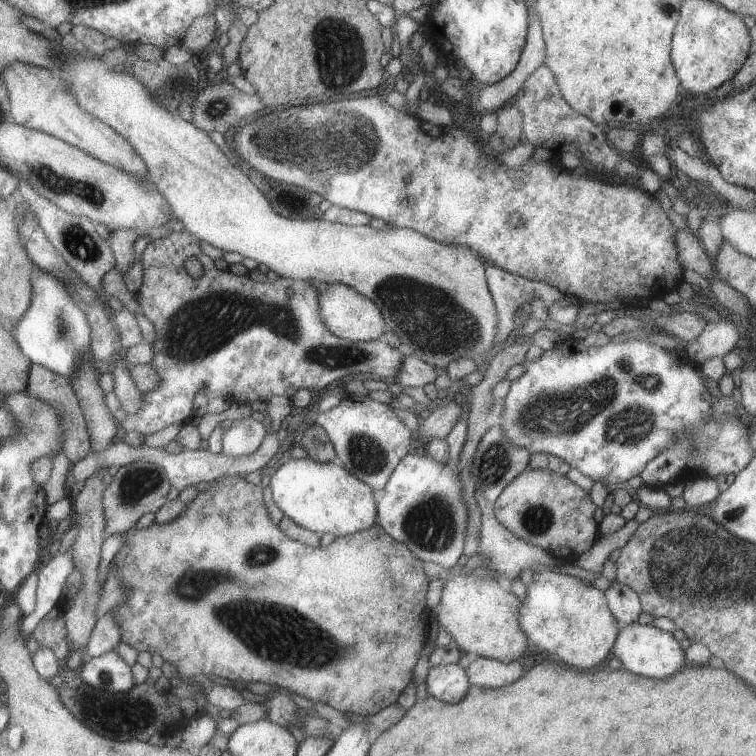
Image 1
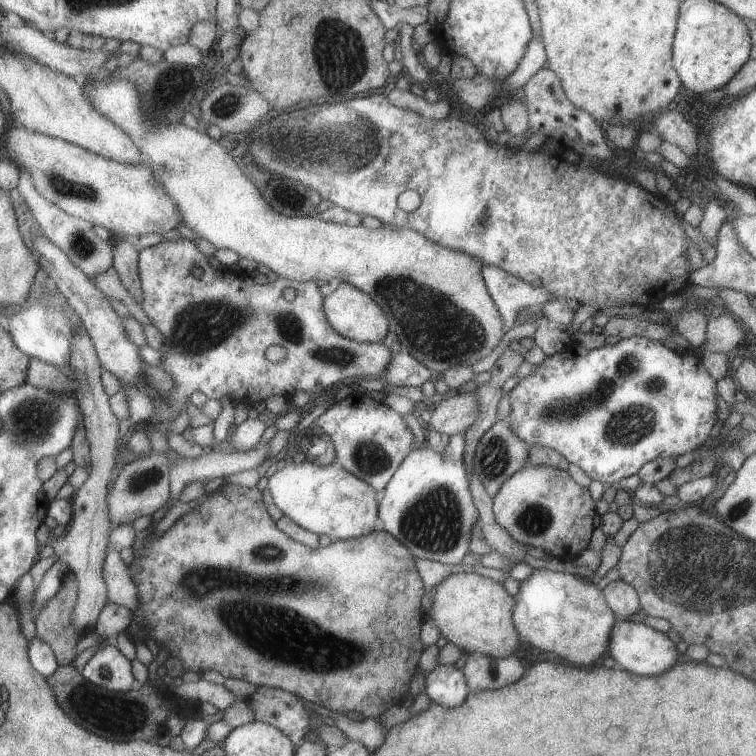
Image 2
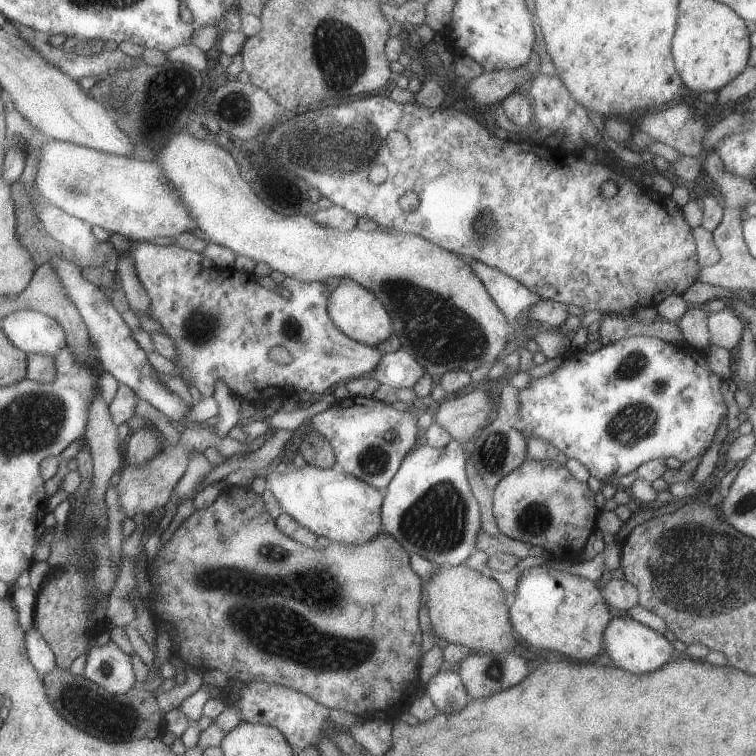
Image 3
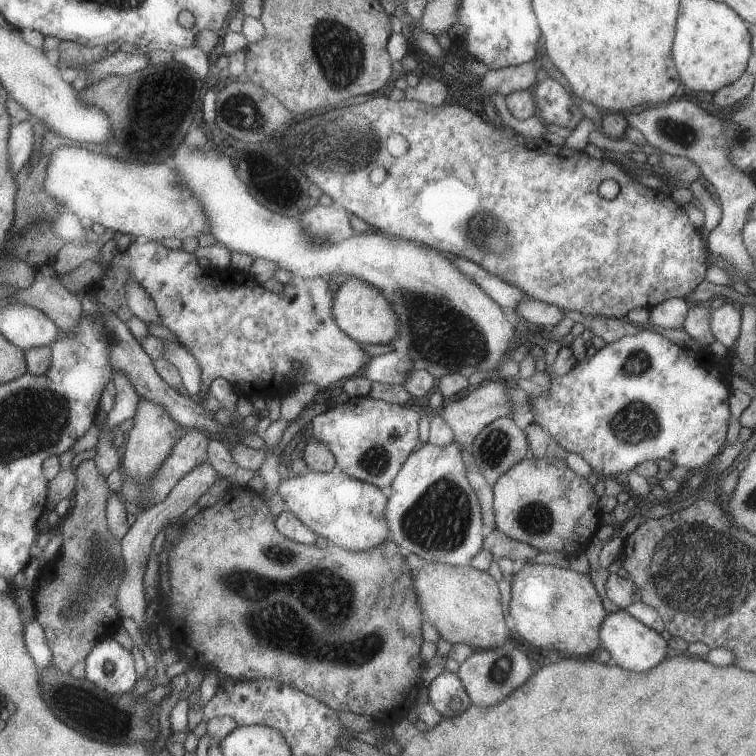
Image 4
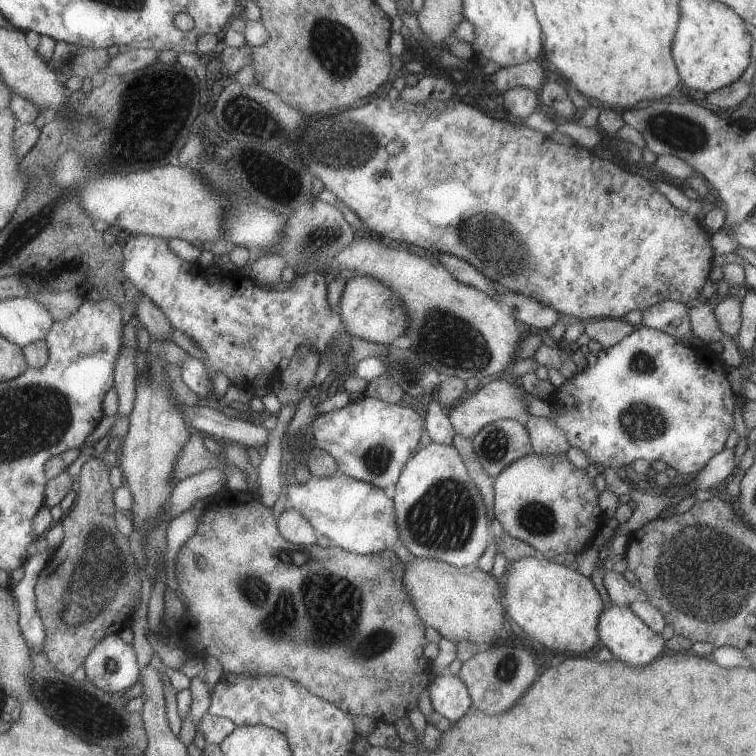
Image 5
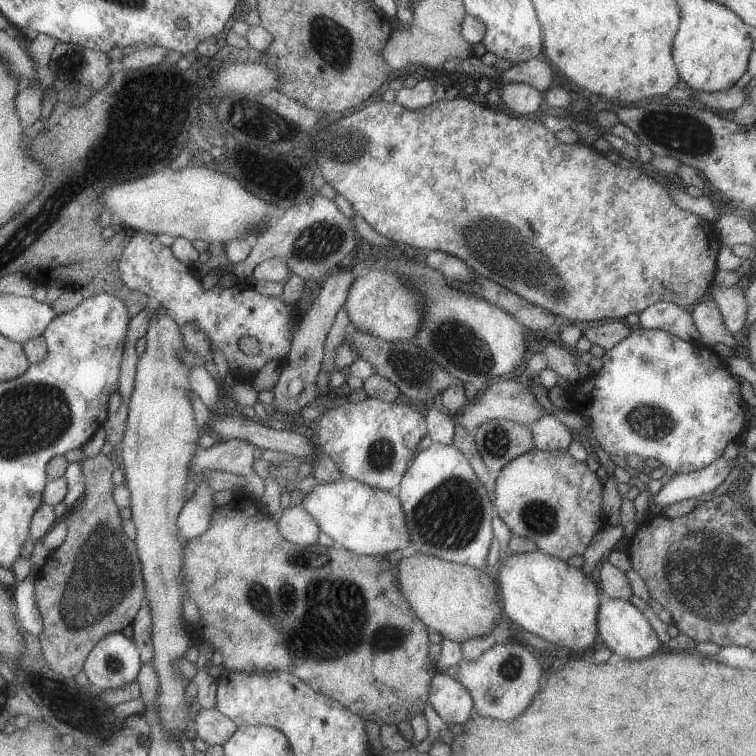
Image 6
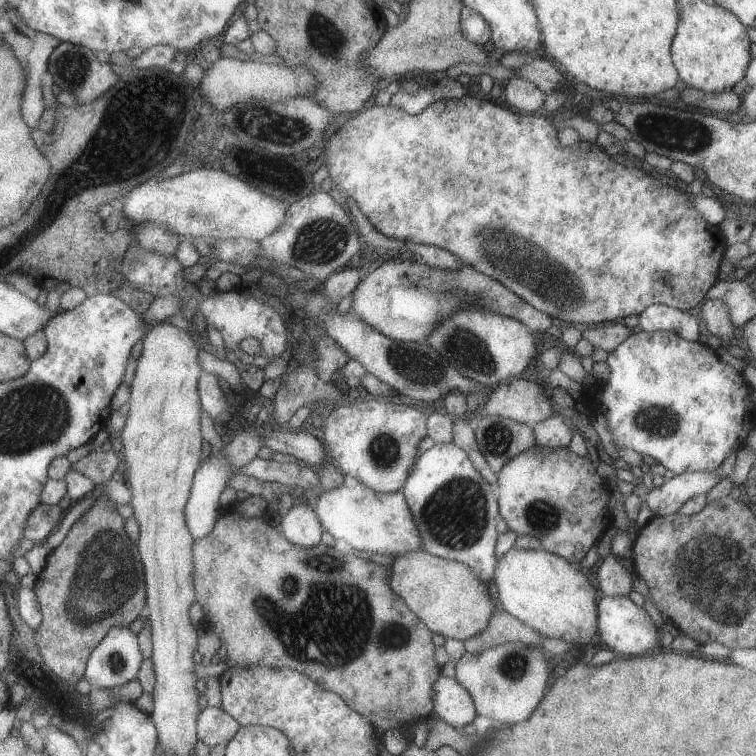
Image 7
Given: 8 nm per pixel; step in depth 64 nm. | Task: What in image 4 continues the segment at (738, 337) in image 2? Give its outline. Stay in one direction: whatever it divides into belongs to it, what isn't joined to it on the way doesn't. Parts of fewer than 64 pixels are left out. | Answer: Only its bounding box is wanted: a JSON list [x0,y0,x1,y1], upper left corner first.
[710,300,740,351]

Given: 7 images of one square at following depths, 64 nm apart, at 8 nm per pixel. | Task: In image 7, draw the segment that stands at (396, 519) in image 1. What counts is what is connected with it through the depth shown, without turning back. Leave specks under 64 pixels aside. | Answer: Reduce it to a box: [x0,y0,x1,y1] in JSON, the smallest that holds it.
[402,442,498,586]

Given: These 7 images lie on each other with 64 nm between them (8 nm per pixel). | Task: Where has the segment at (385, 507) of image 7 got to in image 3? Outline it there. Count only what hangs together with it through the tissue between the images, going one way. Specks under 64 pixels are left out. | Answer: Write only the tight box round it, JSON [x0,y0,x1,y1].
[265,465,383,545]

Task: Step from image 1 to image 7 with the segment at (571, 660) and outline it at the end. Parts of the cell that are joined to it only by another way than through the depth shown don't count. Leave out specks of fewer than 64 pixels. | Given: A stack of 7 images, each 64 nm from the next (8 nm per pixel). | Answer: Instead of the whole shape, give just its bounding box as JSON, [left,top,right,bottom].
[491,547,597,644]

